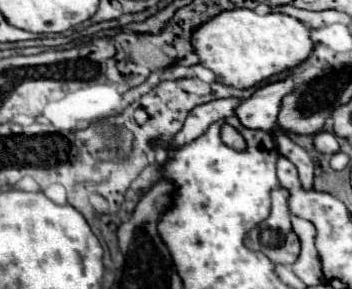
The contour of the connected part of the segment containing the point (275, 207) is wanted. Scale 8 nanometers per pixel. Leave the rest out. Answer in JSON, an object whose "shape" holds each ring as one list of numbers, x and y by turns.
{"shape":[[275,187,271,191,271,215,245,235,245,245,253,251,265,253,273,263,293,263,299,257,299,239,291,229,287,209,289,191]]}

